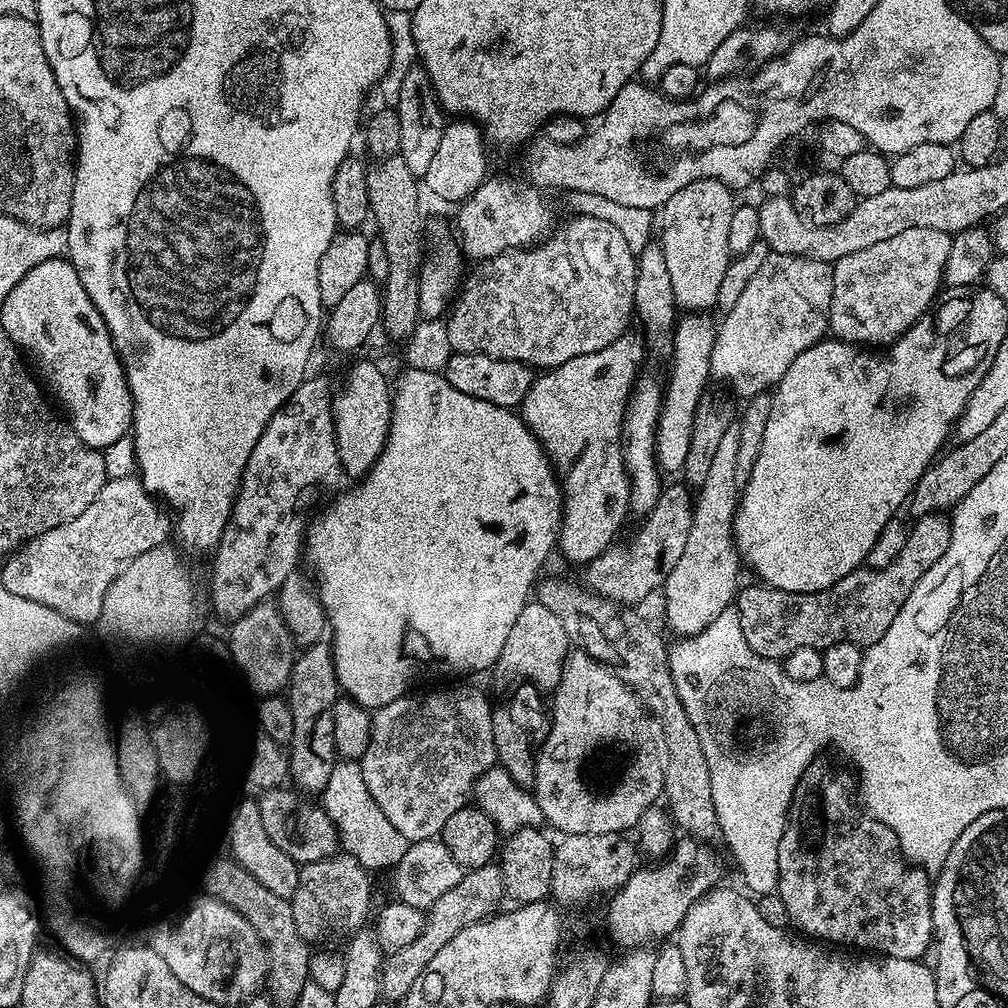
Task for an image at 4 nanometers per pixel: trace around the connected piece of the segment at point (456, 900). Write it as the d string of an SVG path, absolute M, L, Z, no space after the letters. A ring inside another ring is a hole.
M493 862L481 868L465 871L458 886L454 886L454 890L448 890L446 894L442 894L442 898L438 898L438 902L434 902L432 907L427 909L423 934L417 938L415 943L406 946L391 957L390 968L392 964L392 970L389 974L387 971L382 982L387 999L389 996L396 1002L403 1001L409 990L416 987L422 973L427 969L429 962L442 950L442 946L446 946L446 942L450 942L450 938L454 938L462 930L466 930L466 926L487 920L501 907L499 904L503 900L506 900L504 869L499 863Z

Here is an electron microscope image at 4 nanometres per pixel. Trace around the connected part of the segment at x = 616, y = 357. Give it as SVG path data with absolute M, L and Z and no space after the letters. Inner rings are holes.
M632 335L619 336L610 346L602 346L602 350L570 358L570 362L562 362L557 368L541 371L518 408L562 481L564 518L560 522L558 552L577 566L598 558L596 520L600 520L600 516L592 516L592 512L580 512L580 468L584 468L584 476L592 476L592 472L604 464L604 460L592 460L596 448L600 448L600 452L612 448L612 400L616 400L616 396L631 396L644 360L645 341L639 335Z

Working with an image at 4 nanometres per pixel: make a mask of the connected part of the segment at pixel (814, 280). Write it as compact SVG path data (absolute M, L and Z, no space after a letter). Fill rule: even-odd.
M770 254L766 262L758 266L758 274L750 278L746 290L742 290L742 298L738 298L732 309L722 316L726 331L756 332L756 336L717 335L712 352L712 376L732 380L731 391L737 397L751 398L758 389L775 389L786 370L792 368L794 358L825 339L829 331L831 297L832 270L829 265L808 256ZM731 356L736 356L732 364L728 361ZM755 376L757 385L752 381Z

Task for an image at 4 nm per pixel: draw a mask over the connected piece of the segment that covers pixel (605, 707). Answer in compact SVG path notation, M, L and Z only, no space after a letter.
M579 650L573 651L566 661L566 671L564 679L561 680L559 688L555 689L556 705L550 708L550 727L548 737L544 740L536 758L536 783L534 785L534 795L540 804L540 809L545 821L560 831L560 834L577 836L578 834L617 834L627 833L627 828L635 829L639 825L641 818L647 808L653 807L657 803L656 799L661 799L664 790L664 769L666 767L666 753L664 750L664 732L660 728L660 723L656 717L651 715L644 707L643 700L612 672L611 668L595 660L593 656Z

